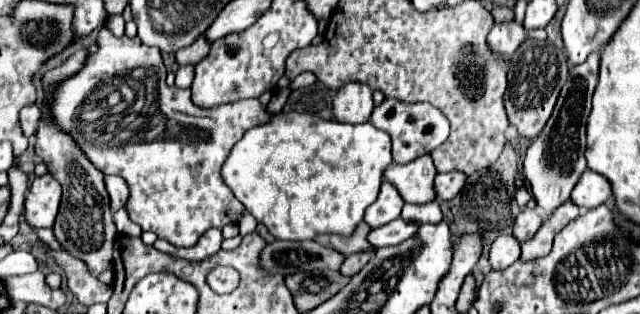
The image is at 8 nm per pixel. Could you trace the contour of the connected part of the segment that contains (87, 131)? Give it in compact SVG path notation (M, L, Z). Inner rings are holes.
M102 28L98 52L88 58L82 72L54 90L52 114L58 126L76 138L82 152L98 170L122 176L128 182L130 198L126 210L132 222L144 232L150 230L174 246L190 248L206 230L224 228L240 220L244 208L224 184L220 168L244 132L268 122L270 114L258 100L238 100L214 108L200 108L192 102L190 88L168 86L164 76L166 68L158 48L146 46L140 38L116 38L108 28ZM136 68L144 68L142 74L146 74L146 80L136 80L134 76L132 82L132 88L146 88L144 104L136 110L128 110L116 126L110 126L110 122L96 122L96 126L86 124L80 118L82 102L86 102L98 86L130 70L128 76L132 76Z

